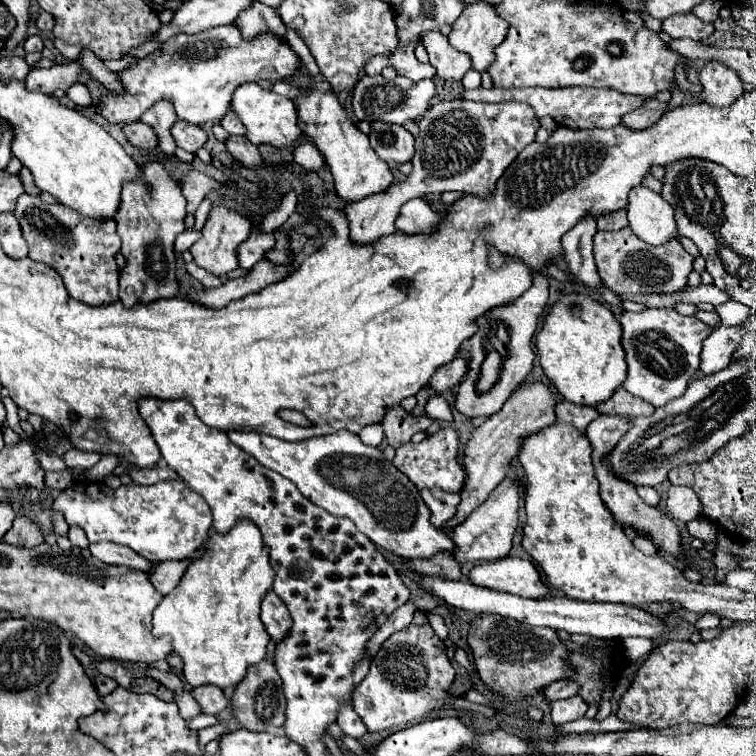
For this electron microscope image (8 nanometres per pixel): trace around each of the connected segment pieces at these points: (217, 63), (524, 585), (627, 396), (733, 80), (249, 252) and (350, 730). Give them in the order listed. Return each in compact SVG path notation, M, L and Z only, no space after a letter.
M219 25L195 35L173 35L157 51L137 59L131 67L117 73L123 91L105 89L105 99L99 105L89 105L103 121L127 125L137 121L159 99L175 107L177 119L191 125L205 125L223 119L229 109L231 91L247 81L283 81L301 67L299 55L275 39L275 35L259 35L251 41L241 39L235 25Z
M503 557L485 561L469 571L471 583L521 597L547 597L549 591L541 583L541 577L531 561L519 557Z
M619 387L611 399L607 399L605 403L601 403L597 407L599 413L609 413L609 415L631 415L631 417L639 417L639 415L651 415L651 411L655 411L655 407L635 395L631 395L629 391L623 391L623 387Z
M707 61L701 69L701 85L703 85L703 101L711 105L729 105L739 95L743 95L743 79L731 67L721 61Z
M253 231L251 239L239 247L239 267L247 269L253 267L255 263L263 261L265 255L275 247L275 237L273 235L259 235Z
M343 705L339 711L339 723L337 723L345 735L361 741L363 735L367 735L367 727L363 727L363 721L359 719L359 715L355 715L351 705Z

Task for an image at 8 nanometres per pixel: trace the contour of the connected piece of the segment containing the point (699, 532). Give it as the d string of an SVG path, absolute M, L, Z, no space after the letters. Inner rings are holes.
M693 519L687 523L687 529L695 539L701 539L703 543L717 545L717 525L715 523L711 523L707 519Z

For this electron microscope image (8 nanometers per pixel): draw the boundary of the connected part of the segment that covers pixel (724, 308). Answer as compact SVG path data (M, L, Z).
M727 301L723 305L717 305L715 313L721 317L719 325L733 327L733 325L741 325L749 317L751 309L747 305L743 305L743 303L739 303L739 301Z

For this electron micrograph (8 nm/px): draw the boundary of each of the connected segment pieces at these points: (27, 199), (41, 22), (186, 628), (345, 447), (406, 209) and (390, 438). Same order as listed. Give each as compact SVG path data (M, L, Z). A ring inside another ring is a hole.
M29 193L19 197L15 217L21 223L23 237L29 245L29 257L53 267L63 277L73 299L91 307L117 303L119 267L115 263L115 253L121 247L121 239L115 221L95 223L93 219L75 215L75 211L67 211L67 207L59 203L43 203Z
M41 11L39 17L37 17L37 27L41 29L41 33L51 33L53 31L53 25L55 25L53 15L49 15L47 11Z
M247 519L239 521L227 535L211 535L205 547L205 557L189 563L179 585L165 595L153 611L151 633L155 637L163 637L165 633L171 637L173 651L183 659L183 679L191 687L217 685L219 689L229 691L243 681L251 665L257 665L265 659L271 637L259 619L259 607L265 591L273 585L273 569L269 565L269 551L263 549L265 543L259 529Z
M341 429L331 435L319 435L295 443L259 433L231 431L227 435L263 467L293 481L311 503L323 507L335 517L351 519L379 549L403 559L431 559L439 551L451 549L451 537L429 521L431 511L421 499L417 487L383 457L379 447L365 445L355 433Z
M409 199L403 203L395 219L397 231L405 235L433 235L439 223L439 213L435 213L423 199Z
M393 409L385 415L383 429L385 429L387 443L393 449L397 449L397 447L409 443L417 431L427 431L427 427L431 423L433 423L433 419L429 419L429 417L413 417L411 413L405 413L401 409Z

